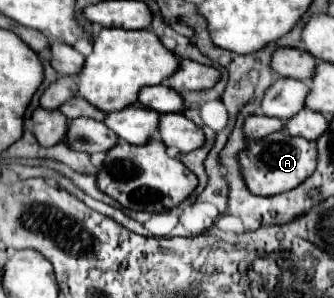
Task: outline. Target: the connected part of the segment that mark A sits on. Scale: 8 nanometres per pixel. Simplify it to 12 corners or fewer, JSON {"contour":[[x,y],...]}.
{"contour":[[285,130],[239,154],[247,188],[273,196],[315,172],[315,142]]}

